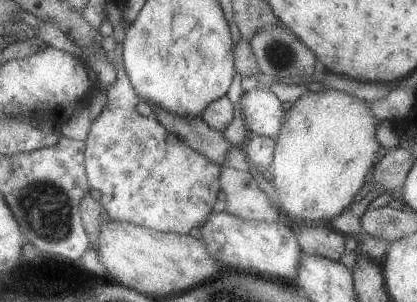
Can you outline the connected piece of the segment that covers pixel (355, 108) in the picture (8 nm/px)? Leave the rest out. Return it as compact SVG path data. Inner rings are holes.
M324 89L308 91L296 99L286 111L280 136L277 138L277 149L272 166L273 184L279 198L278 205L288 221L324 222L330 224L340 212L350 205L354 194L364 182L368 168L378 160L378 142L374 138L376 118L370 114L368 106L362 99L351 96L344 91Z

